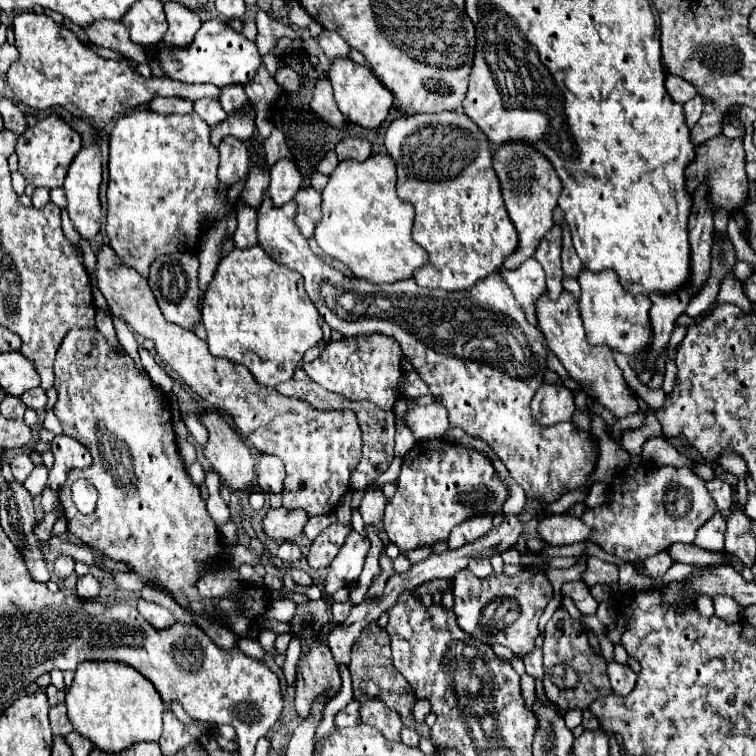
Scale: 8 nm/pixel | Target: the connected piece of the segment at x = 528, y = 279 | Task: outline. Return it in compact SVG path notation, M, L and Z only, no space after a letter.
M529 257L517 269L511 269L511 271L501 269L501 277L511 287L515 299L523 307L527 321L537 327L535 303L545 293L545 271L543 271L543 267L533 257Z

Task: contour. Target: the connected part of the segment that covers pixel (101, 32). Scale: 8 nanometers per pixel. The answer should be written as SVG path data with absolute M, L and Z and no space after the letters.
M97 21L95 25L87 27L85 31L87 31L89 41L99 45L99 47L113 49L115 53L119 53L127 59L133 59L137 63L147 61L147 47L145 45L135 45L129 39L127 29L119 21Z

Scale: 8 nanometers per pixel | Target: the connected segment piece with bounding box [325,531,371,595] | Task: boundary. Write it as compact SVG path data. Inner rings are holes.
M353 531L351 537L347 537L343 549L339 549L335 561L329 565L329 575L325 579L325 593L333 595L339 587L345 587L349 581L355 581L361 575L369 547L371 543L363 533Z

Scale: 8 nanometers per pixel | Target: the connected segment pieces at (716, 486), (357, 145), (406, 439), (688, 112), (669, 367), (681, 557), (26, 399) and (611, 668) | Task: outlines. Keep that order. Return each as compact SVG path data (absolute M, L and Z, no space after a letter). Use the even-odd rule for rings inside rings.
M721 479L707 481L707 491L715 499L719 511L725 511L725 509L731 507L731 503L733 503L733 487L729 483L725 483Z
M347 137L337 143L337 155L339 155L339 161L345 161L345 159L365 161L371 157L371 143L365 139Z
M397 429L397 435L395 435L395 457L403 459L413 445L415 445L415 439L413 439L411 431L409 429Z
M695 95L691 101L687 101L687 105L683 105L683 111L685 111L685 119L687 119L687 125L693 127L699 117L701 117L701 111L703 111L703 97Z
M668 360L665 365L665 373L662 388L666 395L669 395L673 390L676 381L677 367L675 360Z
M677 543L673 545L671 549L665 549L669 551L675 561L681 561L681 563L689 563L689 565L717 565L717 563L727 563L719 553L711 553L711 551L705 551L705 549L699 549L697 545L683 545L683 543Z
M37 387L37 389L31 389L31 391L23 393L23 395L21 395L21 401L23 401L29 409L41 411L41 409L45 409L45 405L47 405L47 395L45 395L45 391L43 391L41 387Z
M611 661L607 665L607 673L609 673L609 679L611 679L611 687L613 687L613 691L617 695L627 695L627 693L633 691L635 681L637 681L637 675L631 671L629 665Z

